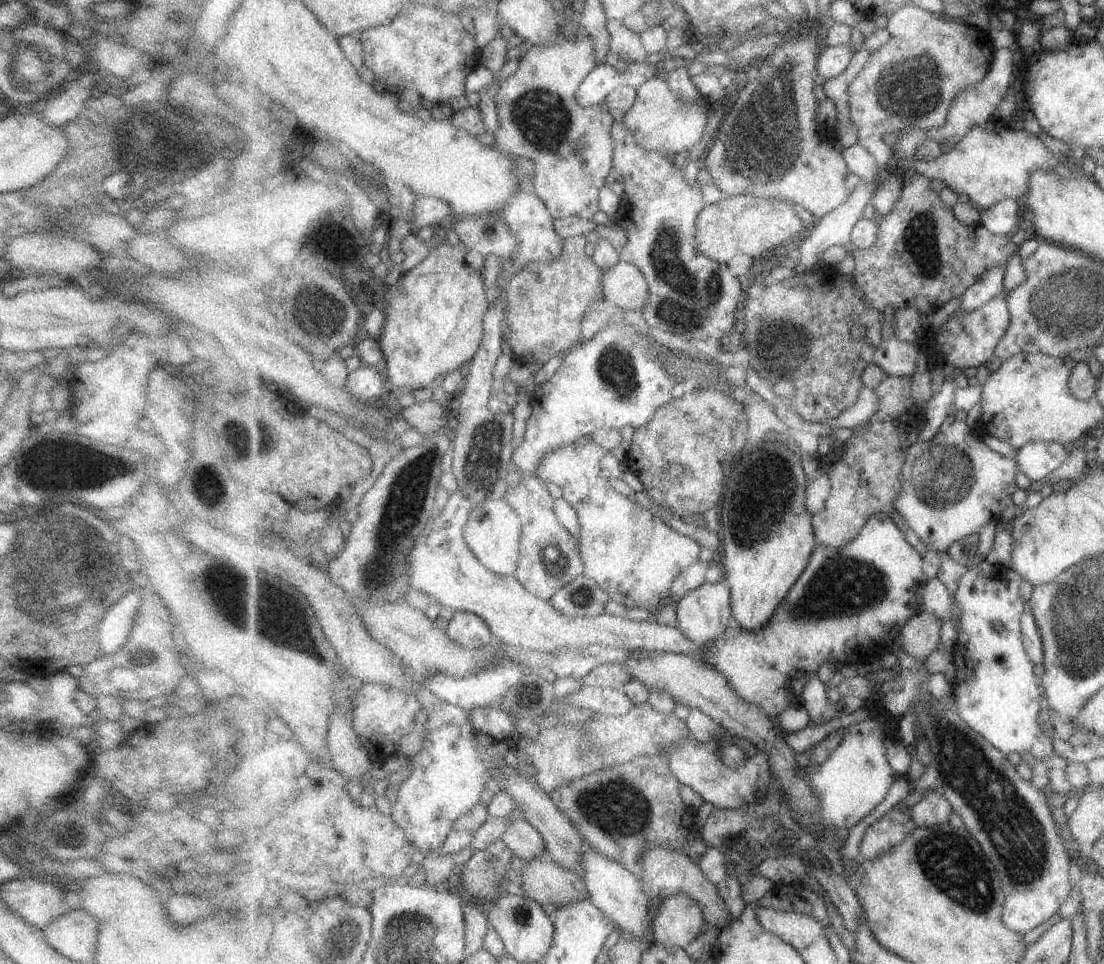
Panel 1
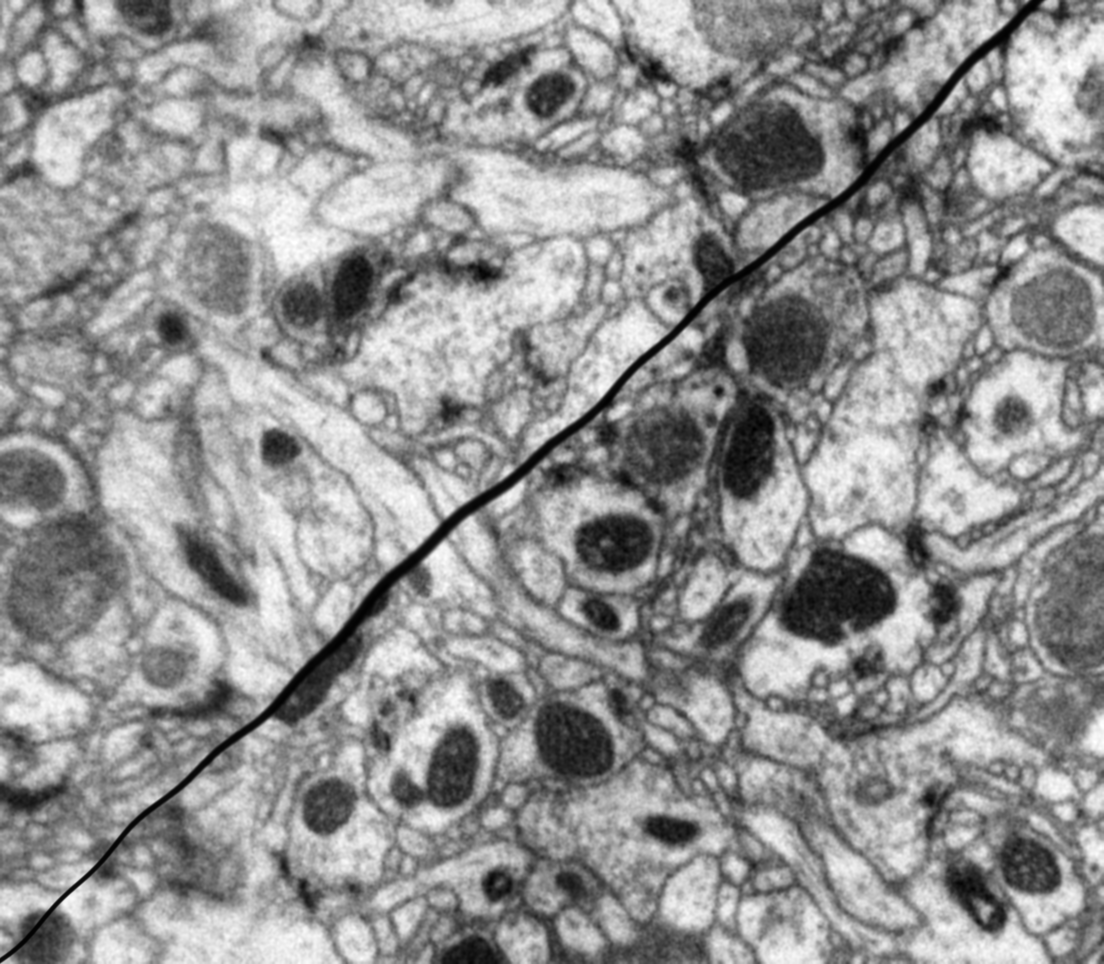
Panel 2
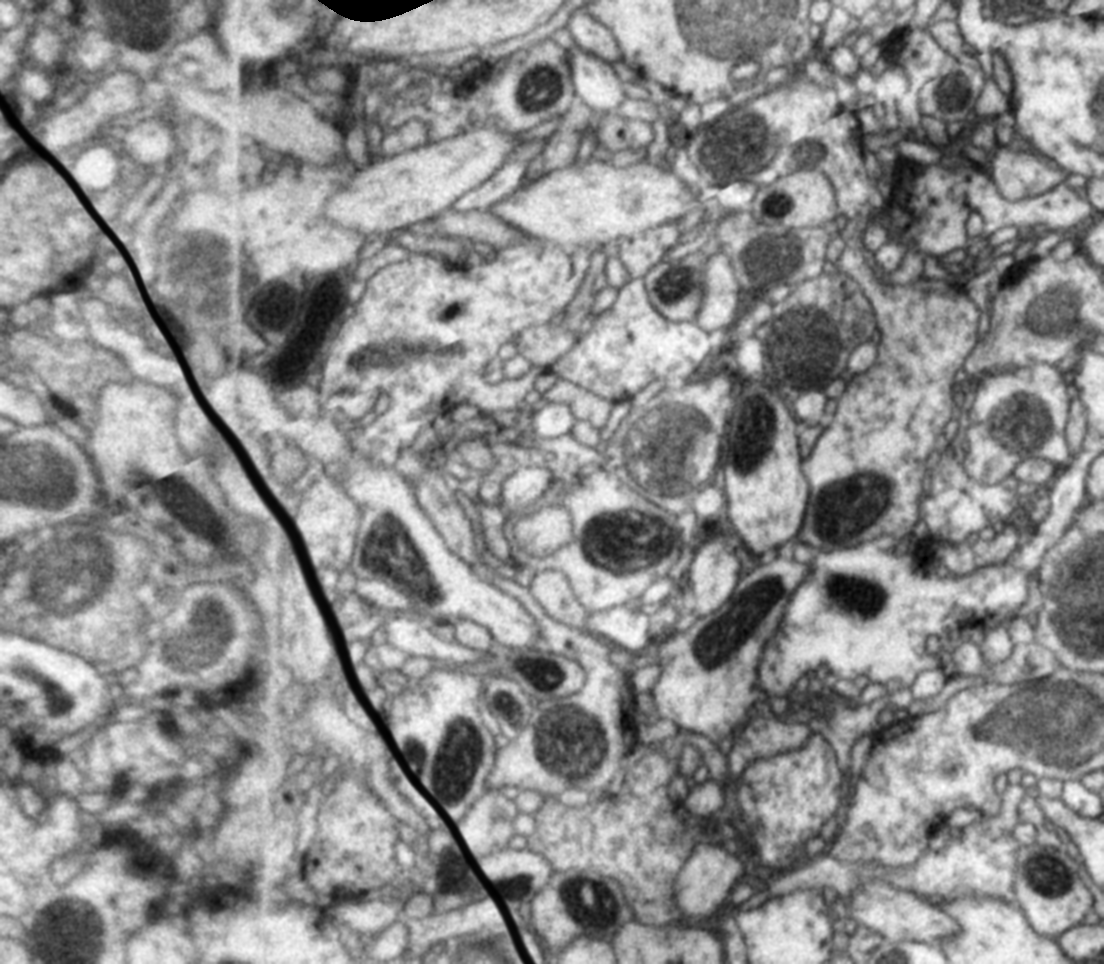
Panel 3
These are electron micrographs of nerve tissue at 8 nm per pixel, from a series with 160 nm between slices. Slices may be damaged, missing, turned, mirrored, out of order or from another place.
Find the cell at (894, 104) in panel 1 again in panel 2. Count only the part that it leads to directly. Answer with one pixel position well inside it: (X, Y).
(937, 72)

